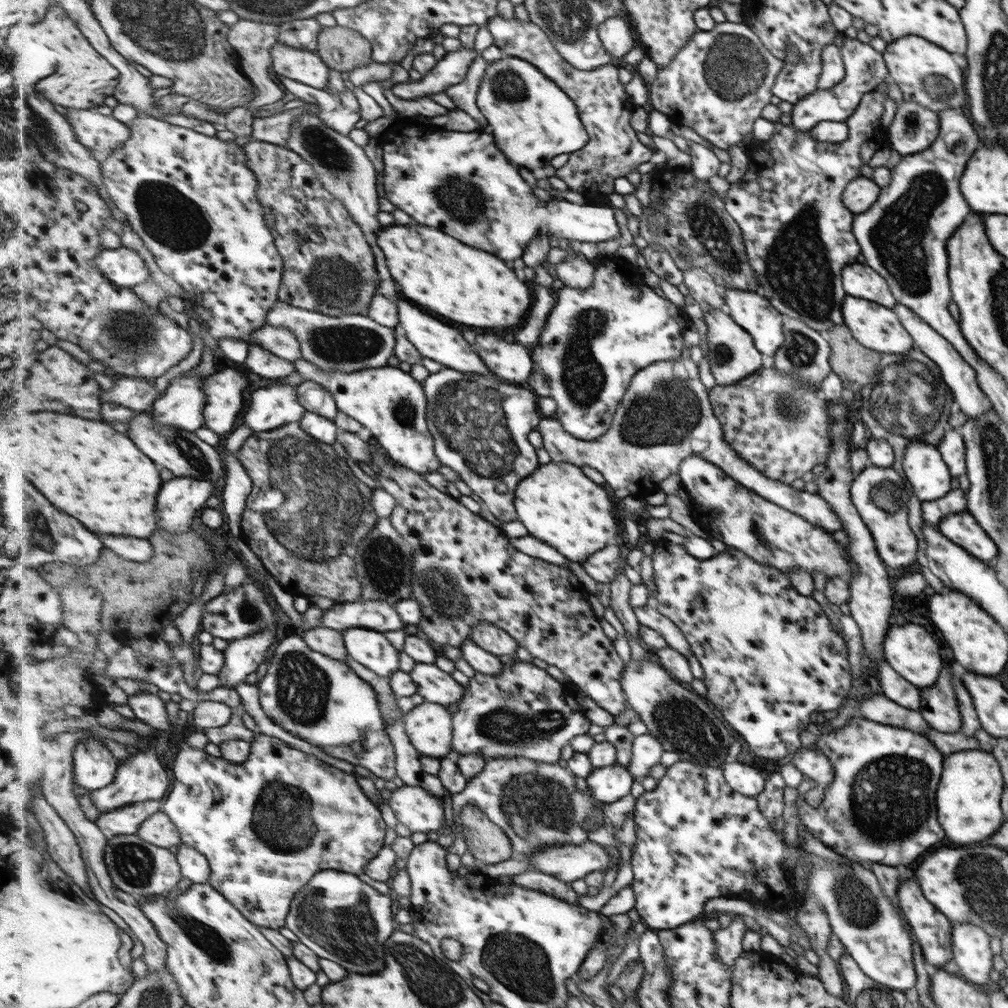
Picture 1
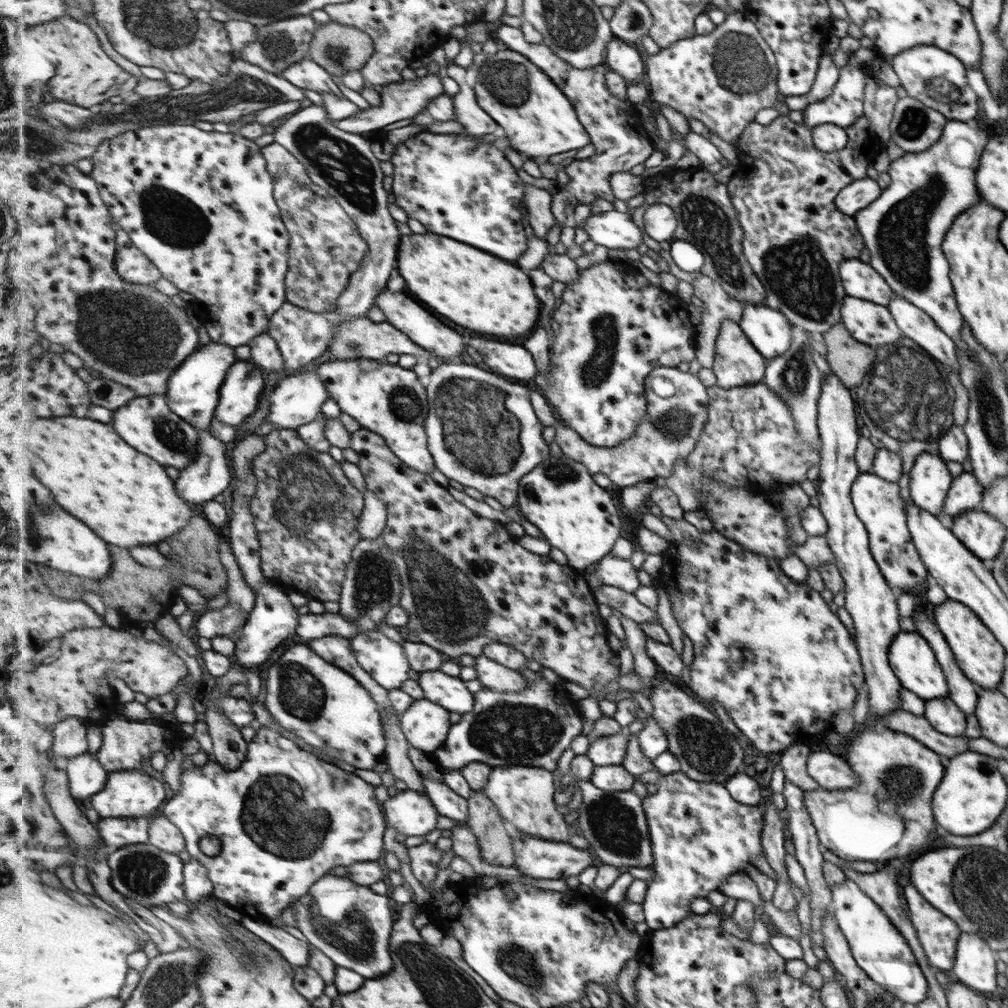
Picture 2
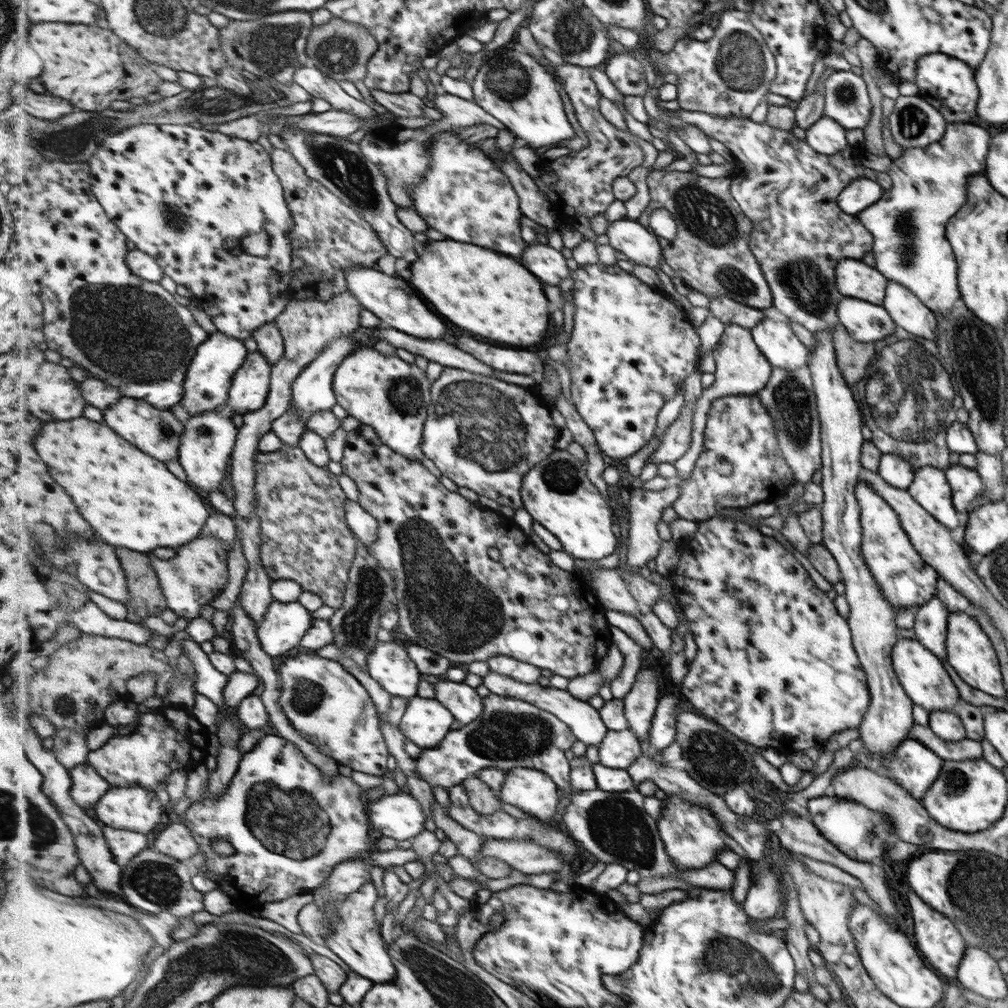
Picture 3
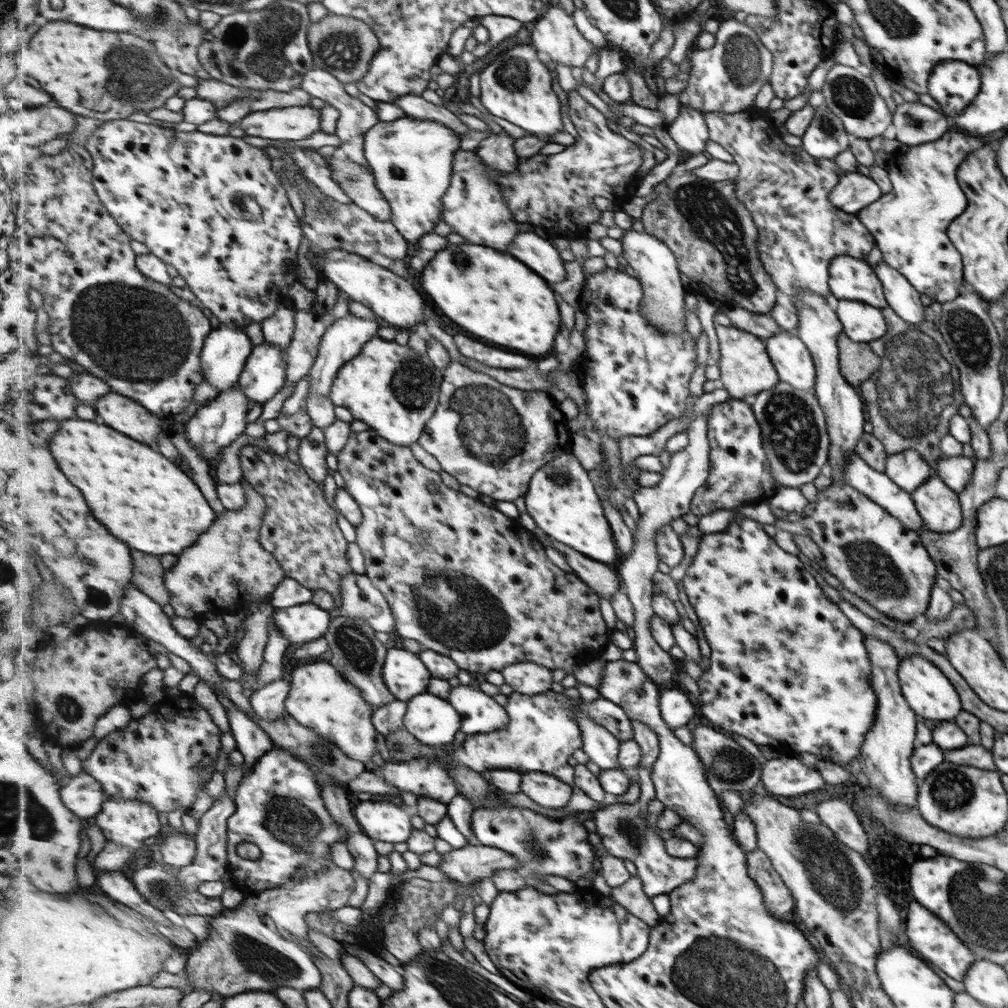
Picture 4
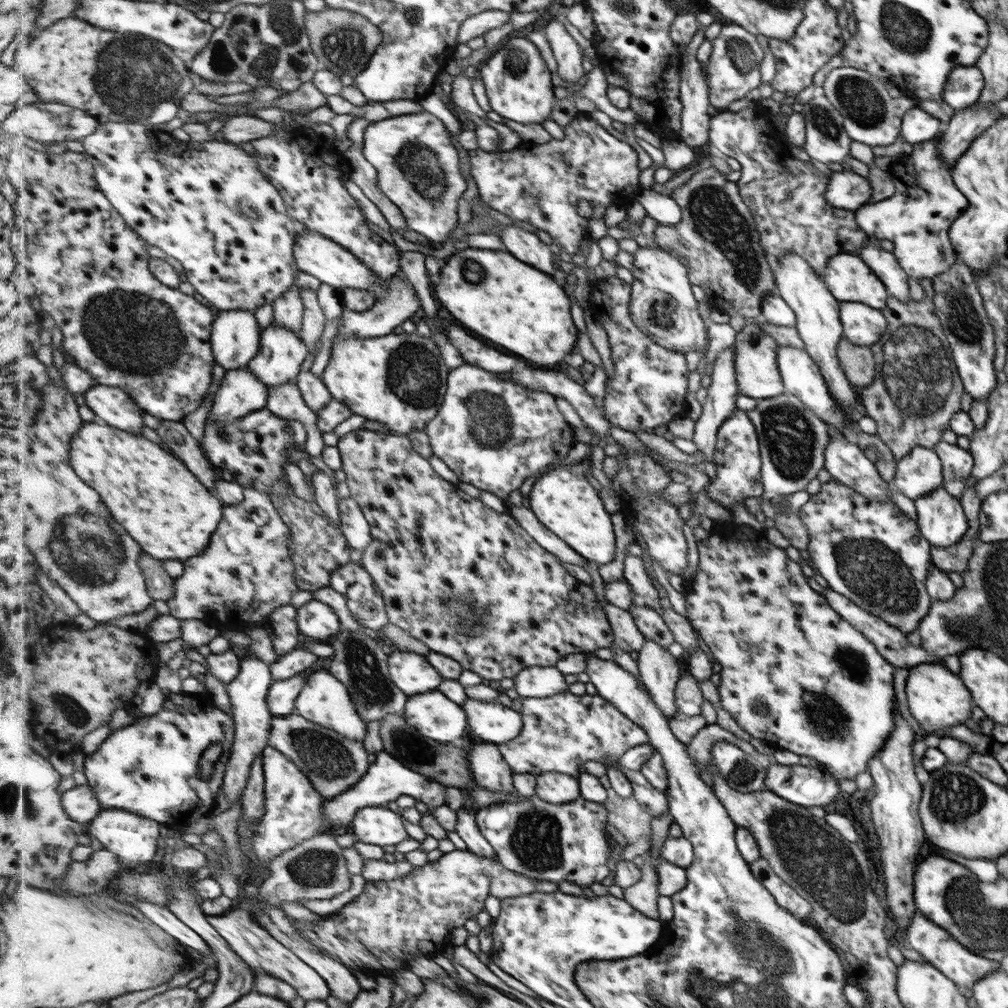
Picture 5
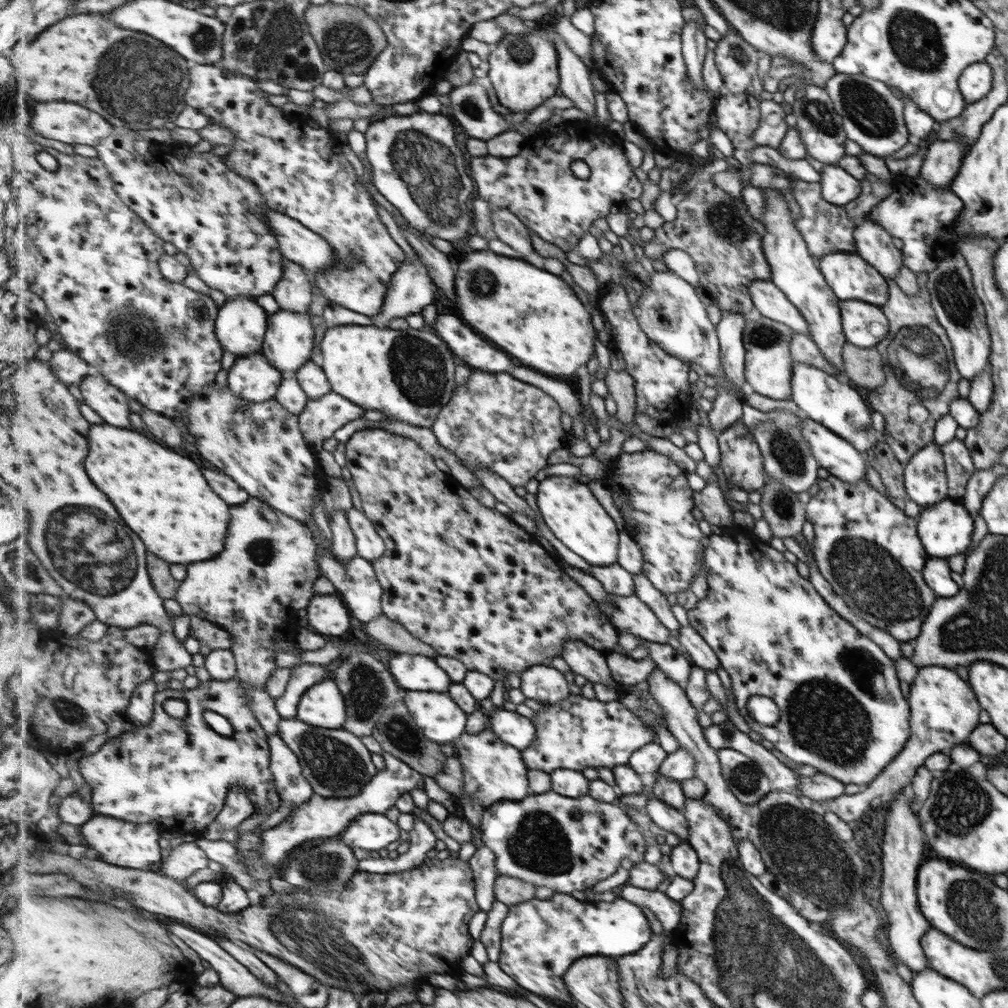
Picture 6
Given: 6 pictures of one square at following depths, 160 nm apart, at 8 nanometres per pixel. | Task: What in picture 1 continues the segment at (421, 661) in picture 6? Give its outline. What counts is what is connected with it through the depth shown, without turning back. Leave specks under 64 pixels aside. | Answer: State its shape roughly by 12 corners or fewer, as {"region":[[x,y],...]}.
{"region":[[351,628],[351,657],[383,677],[399,670],[399,650],[375,629]]}

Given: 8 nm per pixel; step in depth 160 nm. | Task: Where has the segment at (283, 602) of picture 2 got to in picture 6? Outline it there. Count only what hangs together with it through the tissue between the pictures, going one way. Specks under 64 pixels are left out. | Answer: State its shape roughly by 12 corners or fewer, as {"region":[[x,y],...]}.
{"region":[[338,593],[316,596],[309,628],[329,639],[349,630],[352,615]]}

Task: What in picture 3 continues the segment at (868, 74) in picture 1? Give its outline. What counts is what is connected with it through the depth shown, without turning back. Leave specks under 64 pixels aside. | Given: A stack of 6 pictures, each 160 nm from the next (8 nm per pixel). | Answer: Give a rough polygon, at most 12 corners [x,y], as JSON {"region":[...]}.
{"region":[[849,71],[824,82],[823,116],[845,129],[865,129],[871,102]]}

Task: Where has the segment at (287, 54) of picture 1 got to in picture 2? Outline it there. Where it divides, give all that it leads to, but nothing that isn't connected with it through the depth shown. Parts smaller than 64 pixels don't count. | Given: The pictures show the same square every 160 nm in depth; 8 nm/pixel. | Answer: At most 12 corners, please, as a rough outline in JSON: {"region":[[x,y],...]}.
{"region":[[306,57],[284,70],[292,84],[341,97],[333,75]]}

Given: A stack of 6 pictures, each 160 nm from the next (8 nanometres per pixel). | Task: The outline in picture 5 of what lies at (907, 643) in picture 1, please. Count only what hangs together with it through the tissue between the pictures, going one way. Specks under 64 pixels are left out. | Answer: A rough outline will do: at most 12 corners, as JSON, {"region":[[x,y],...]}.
{"region":[[941,664],[909,667],[904,692],[925,732],[971,714],[968,688]]}

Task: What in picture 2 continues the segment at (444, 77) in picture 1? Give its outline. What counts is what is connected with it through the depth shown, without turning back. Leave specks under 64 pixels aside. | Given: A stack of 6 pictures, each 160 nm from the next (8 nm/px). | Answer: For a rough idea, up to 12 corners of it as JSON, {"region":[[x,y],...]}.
{"region":[[443,70],[379,89],[382,106],[333,121],[353,134],[416,117],[445,95]]}

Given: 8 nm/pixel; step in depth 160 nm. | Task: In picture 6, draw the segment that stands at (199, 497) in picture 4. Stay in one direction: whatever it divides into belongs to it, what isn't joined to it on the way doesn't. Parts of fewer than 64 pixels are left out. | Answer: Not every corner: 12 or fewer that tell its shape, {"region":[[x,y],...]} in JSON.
{"region":[[97,424],[89,468],[149,552],[225,550],[231,506],[193,460]]}

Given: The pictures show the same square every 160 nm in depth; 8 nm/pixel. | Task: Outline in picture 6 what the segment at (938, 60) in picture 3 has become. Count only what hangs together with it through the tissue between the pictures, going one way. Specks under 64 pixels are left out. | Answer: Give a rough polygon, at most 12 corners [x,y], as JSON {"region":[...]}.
{"region":[[973,63],[957,80],[961,98],[969,104],[992,89],[992,68]]}

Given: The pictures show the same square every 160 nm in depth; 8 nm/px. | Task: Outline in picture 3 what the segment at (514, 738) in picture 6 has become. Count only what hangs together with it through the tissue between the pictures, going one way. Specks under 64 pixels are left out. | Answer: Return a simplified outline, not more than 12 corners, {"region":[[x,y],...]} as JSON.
{"region":[[466,682],[435,683],[436,700],[469,725],[483,698]]}

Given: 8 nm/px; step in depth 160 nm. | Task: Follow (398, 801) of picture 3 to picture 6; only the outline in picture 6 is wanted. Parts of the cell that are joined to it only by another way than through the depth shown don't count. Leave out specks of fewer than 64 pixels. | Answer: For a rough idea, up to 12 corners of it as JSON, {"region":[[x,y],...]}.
{"region":[[381,813],[352,820],[340,840],[379,851],[399,840],[401,829]]}

